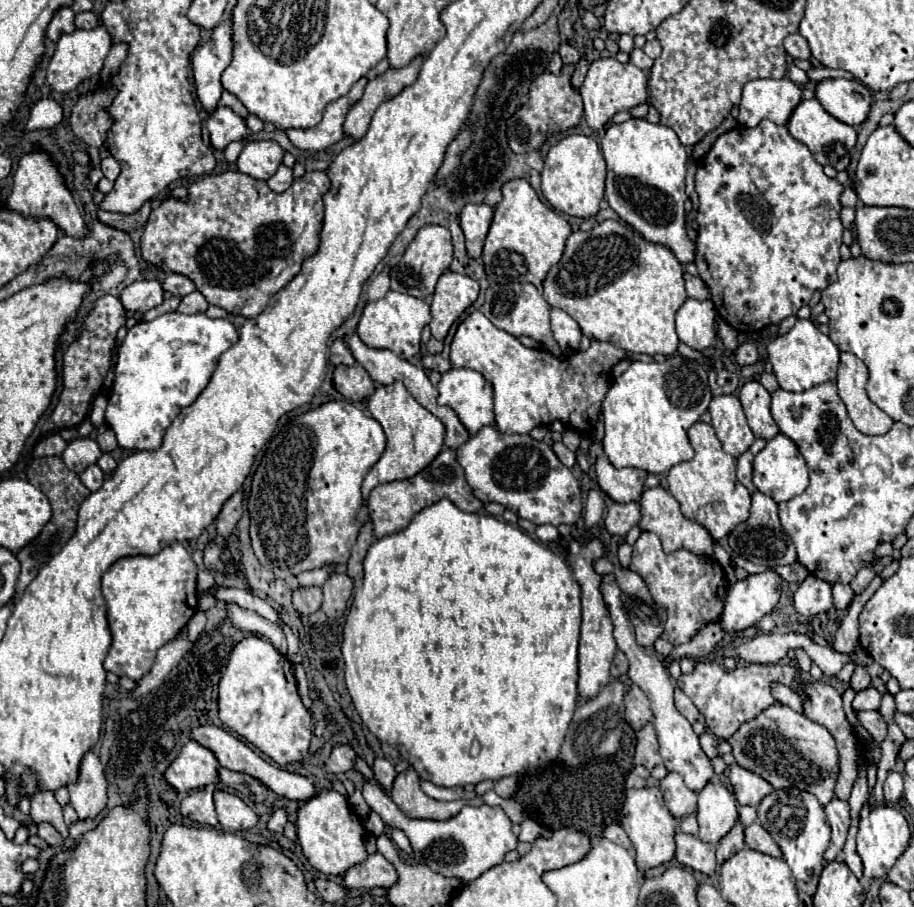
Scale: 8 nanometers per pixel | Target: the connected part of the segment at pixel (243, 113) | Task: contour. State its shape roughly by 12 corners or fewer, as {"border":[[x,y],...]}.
{"border":[[222,92],[219,106],[229,107],[243,119],[249,115],[233,94]]}

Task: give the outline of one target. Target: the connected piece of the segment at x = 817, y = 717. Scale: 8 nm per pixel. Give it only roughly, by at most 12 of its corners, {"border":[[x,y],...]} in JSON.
{"border":[[824,682],[802,686],[804,716],[826,726],[838,744],[836,798],[848,800],[862,746]]}

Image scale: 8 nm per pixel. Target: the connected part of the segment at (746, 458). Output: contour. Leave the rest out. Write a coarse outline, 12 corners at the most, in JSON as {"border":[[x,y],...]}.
{"border":[[762,438],[738,458],[736,478],[750,492],[752,484],[752,460],[764,446]]}

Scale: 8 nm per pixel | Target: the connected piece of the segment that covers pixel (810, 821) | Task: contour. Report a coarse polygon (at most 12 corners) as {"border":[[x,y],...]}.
{"border":[[774,790],[760,824],[796,880],[816,884],[830,844],[810,792]]}

